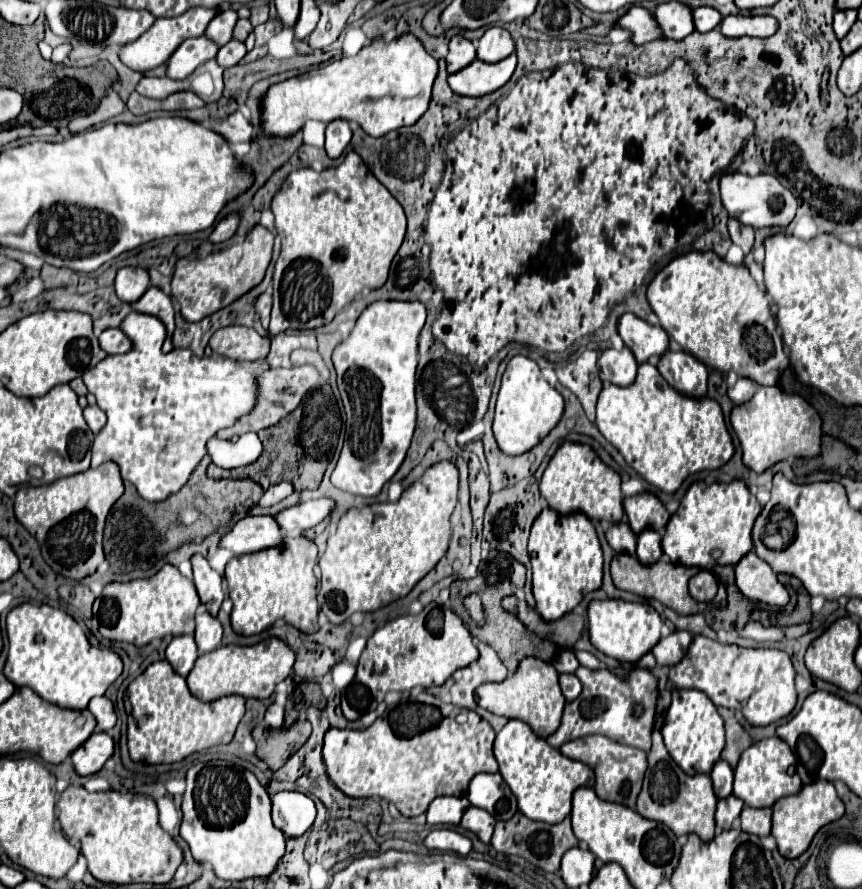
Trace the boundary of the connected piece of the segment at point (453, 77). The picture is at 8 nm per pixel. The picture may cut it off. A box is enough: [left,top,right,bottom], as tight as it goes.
[447,54,517,98]

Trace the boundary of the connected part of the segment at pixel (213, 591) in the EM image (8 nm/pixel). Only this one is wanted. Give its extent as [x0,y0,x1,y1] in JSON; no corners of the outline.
[191,554,225,616]

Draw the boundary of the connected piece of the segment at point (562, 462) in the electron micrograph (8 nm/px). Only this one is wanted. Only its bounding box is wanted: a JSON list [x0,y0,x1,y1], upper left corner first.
[539,442,623,522]

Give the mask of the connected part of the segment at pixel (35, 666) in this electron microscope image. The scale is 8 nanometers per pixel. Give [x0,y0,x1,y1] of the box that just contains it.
[3,604,123,710]

